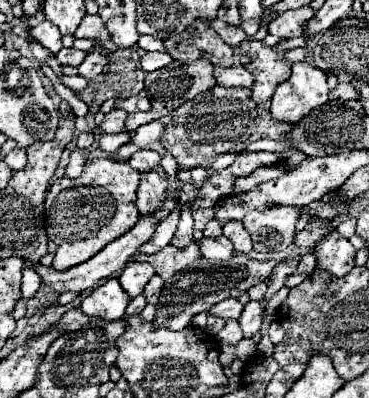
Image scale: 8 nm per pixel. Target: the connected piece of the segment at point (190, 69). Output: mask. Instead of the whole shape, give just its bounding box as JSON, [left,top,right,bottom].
[144,60,216,120]

